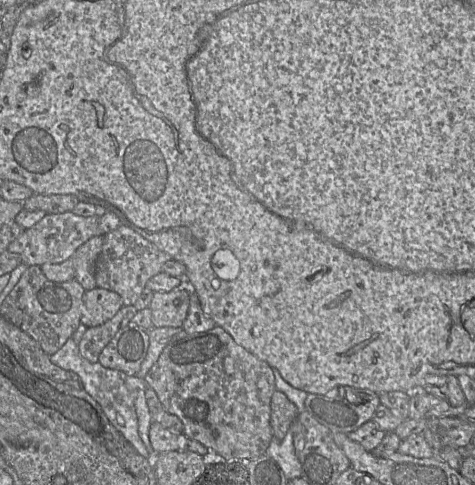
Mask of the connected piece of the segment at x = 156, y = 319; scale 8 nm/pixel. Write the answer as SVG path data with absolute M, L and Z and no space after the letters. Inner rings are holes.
M187 285L171 291L154 292L149 304L154 327L182 327L190 306L190 289Z

